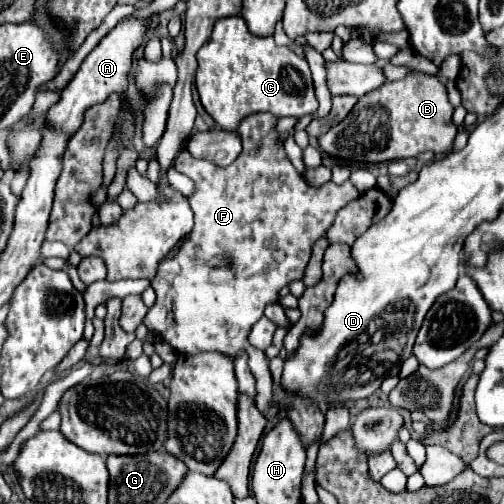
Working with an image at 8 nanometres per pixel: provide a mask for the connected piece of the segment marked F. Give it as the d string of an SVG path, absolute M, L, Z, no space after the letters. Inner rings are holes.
M254 113L252 117L246 117L240 123L240 129L236 129L240 133L244 149L240 157L236 157L236 161L232 161L232 165L228 167L194 159L186 151L178 155L174 169L194 181L194 191L188 195L188 203L194 213L194 227L188 239L180 243L178 253L158 265L158 275L152 279L156 303L144 317L144 325L148 327L148 331L158 335L182 355L216 351L234 359L240 351L246 351L248 367L256 379L256 407L266 419L278 413L278 405L272 401L270 395L272 381L266 355L258 349L252 349L252 345L248 343L250 329L254 321L264 315L266 305L278 303L282 287L290 285L292 281L304 279L304 269L310 261L312 245L332 225L336 211L360 195L352 181L346 181L342 185L336 185L332 181L320 187L308 185L288 161L280 135L276 131L276 123L276 117L272 117L270 113ZM216 267L232 269L234 279L228 283L212 283L208 275Z

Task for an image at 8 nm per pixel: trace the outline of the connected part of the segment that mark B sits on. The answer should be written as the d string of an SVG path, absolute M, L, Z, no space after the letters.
M410 71L404 79L384 83L380 89L360 97L344 121L318 137L320 149L356 163L386 163L416 157L422 151L446 153L458 133L452 123L452 111L444 81L438 75Z

